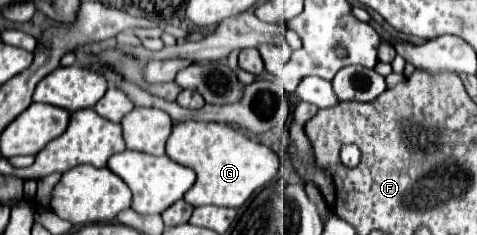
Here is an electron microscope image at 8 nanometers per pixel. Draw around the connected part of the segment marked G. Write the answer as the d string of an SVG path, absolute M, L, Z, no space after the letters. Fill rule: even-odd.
M180 122L166 142L166 154L196 172L194 186L184 194L192 206L214 204L240 208L256 190L262 190L278 174L278 156L264 144L258 144L228 124Z

